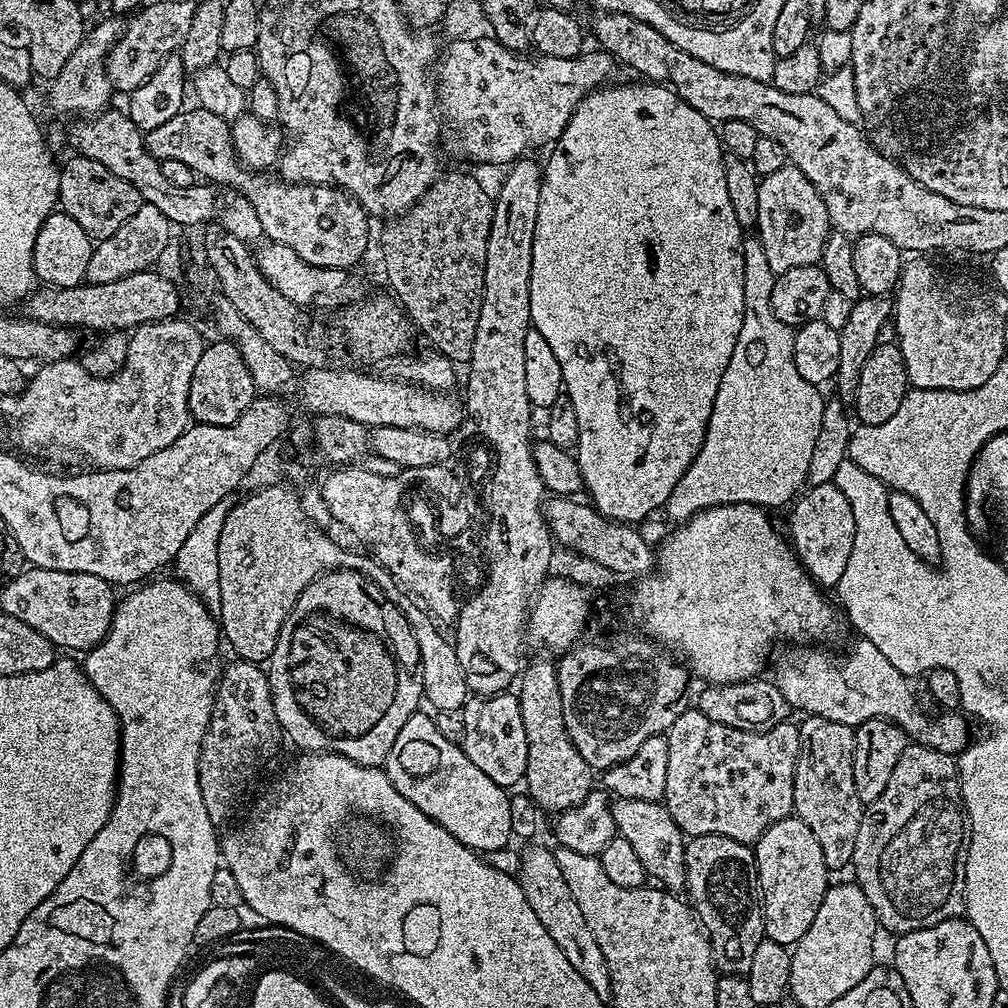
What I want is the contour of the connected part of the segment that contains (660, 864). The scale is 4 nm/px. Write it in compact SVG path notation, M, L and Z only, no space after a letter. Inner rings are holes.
M617 799L613 805L618 835L626 838L630 846L638 854L642 866L646 866L649 877L659 887L673 893L683 893L689 883L684 849L686 837L680 827L670 818L668 809L660 802L638 802L637 800Z

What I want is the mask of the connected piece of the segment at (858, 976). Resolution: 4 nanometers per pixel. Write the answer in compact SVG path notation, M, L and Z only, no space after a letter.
M833 883L822 898L822 906L818 906L818 914L814 914L814 922L810 922L810 930L806 930L804 937L794 945L791 995L800 998L805 992L812 996L814 1003L827 1005L842 998L846 990L854 990L874 967L872 943L876 940L876 932L876 912L860 885Z

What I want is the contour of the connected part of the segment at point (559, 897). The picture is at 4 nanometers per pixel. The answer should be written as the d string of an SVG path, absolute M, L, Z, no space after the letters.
M528 842L520 852L520 872L518 879L522 886L522 894L526 894L526 902L530 902L530 910L538 914L538 922L546 926L546 934L558 942L558 950L570 958L570 966L590 982L590 986L601 994L609 991L608 973L604 967L602 952L598 950L598 942L590 934L590 928L582 918L582 910L578 910L578 902L574 902L574 894L570 894L570 886L566 886L566 878L562 878L562 870L556 861L556 853L544 844Z

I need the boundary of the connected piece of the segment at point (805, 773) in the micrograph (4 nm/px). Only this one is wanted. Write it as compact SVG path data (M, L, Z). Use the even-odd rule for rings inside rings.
M811 714L799 721L800 753L794 770L794 802L792 807L806 826L810 826L818 846L822 846L822 858L826 858L829 870L847 869L854 858L854 841L858 838L858 826L864 817L866 805L854 790L854 746L856 734L851 724L830 722Z

